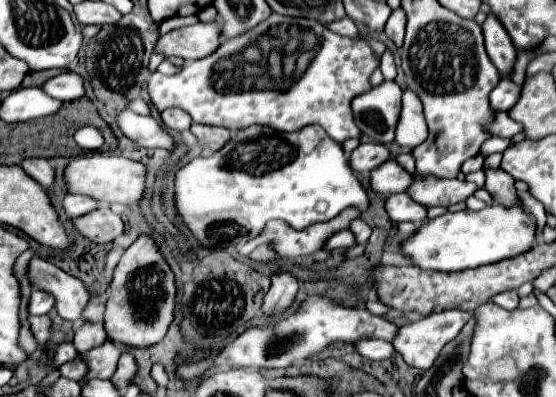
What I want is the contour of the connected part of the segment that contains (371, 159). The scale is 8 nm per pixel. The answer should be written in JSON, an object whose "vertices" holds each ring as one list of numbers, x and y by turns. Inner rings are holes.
{"vertices":[[360,144,352,154,350,154,350,166,354,172,370,172,382,162,390,158,390,152,384,144]]}

